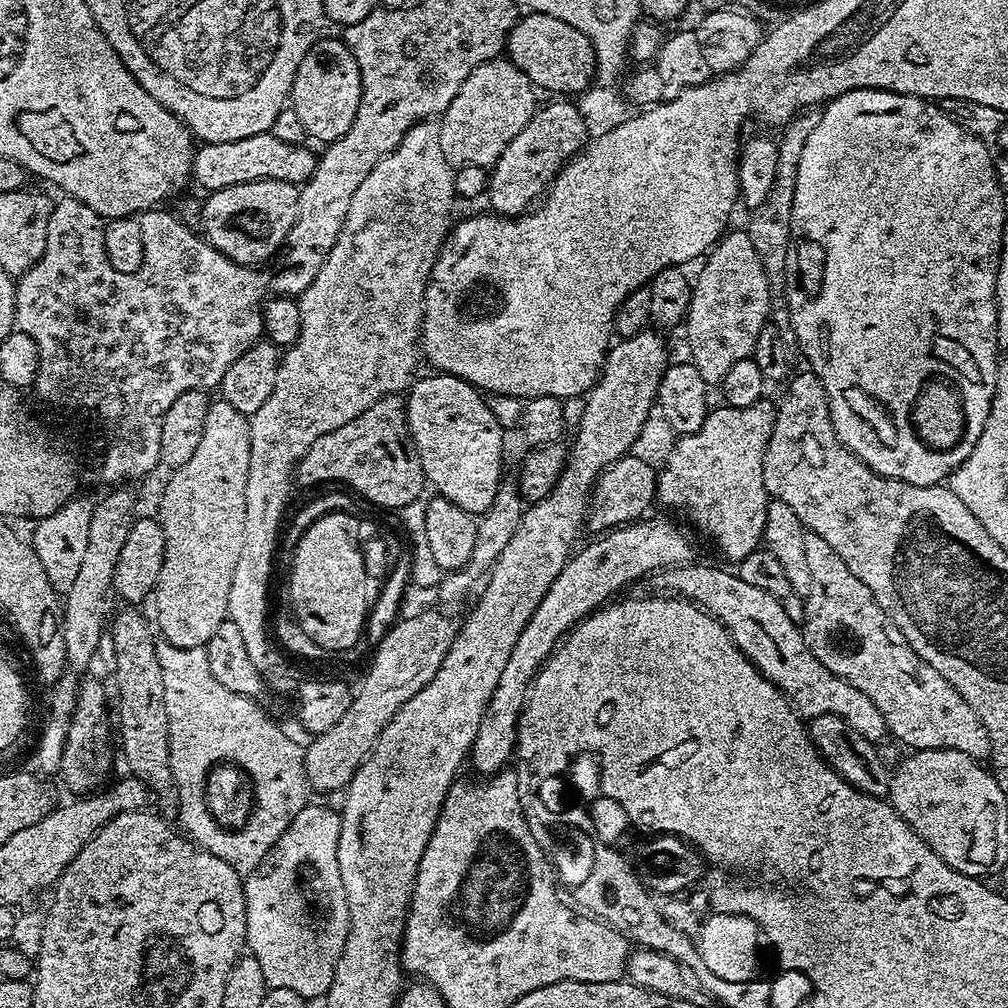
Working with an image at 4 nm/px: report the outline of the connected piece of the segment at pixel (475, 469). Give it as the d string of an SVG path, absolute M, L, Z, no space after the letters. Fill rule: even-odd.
M421 375L406 392L408 429L420 455L425 481L462 510L485 512L500 488L504 429L480 389L457 376L431 375Z

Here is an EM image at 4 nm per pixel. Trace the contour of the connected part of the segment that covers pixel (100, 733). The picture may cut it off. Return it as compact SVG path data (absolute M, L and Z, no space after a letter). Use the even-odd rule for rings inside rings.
M80 680L77 690L76 690L76 704L73 706L72 717L68 720L68 733L66 734L66 742L64 743L64 749L62 750L62 762L60 763L59 775L61 777L64 776L64 780L68 783L68 788L72 792L72 794L92 794L97 791L101 787L99 785L103 782L104 779L108 776L108 771L112 768L112 748L114 752L114 744L108 741L108 696L104 693L104 688L99 684L96 680Z

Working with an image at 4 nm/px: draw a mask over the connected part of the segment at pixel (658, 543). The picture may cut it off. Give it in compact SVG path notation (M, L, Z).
M649 518L641 519L639 522L633 522L631 524L621 524L620 527L611 529L603 534L597 535L596 540L592 540L584 549L573 551L572 555L568 557L566 566L562 566L562 574L558 574L558 578L554 578L554 582L550 582L550 590L546 590L546 598L542 598L542 602L538 602L538 610L534 610L534 614L530 618L530 622L526 622L526 626L522 630L522 634L518 634L518 642L514 642L514 650L510 650L510 658L506 661L506 666L502 669L502 674L498 678L498 686L494 686L494 694L490 694L490 702L486 702L486 710L482 710L482 722L478 722L478 734L474 734L474 742L472 743L472 751L470 753L470 764L473 764L478 771L481 772L481 777L491 778L496 775L497 772L505 771L505 768L509 765L507 764L508 759L513 759L514 753L516 751L516 727L520 721L520 715L524 709L524 703L528 697L528 688L534 682L534 678L540 672L540 668L545 662L552 657L553 652L556 651L561 640L580 623L581 620L586 616L593 615L607 601L614 592L618 591L619 588L624 588L627 584L632 584L635 582L639 576L644 576L649 572L649 574L655 573L657 570L663 570L666 568L675 568L682 564L693 563L697 559L696 548L692 545L693 533L689 531L687 527L679 528L672 520L648 520Z

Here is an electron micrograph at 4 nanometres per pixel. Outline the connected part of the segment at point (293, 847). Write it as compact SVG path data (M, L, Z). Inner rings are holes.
M308 803L305 808L294 814L294 822L286 826L282 838L270 846L266 858L258 862L254 871L247 873L244 880L244 897L246 898L246 948L262 966L262 978L268 988L285 988L294 990L294 994L311 998L323 998L332 985L336 959L342 954L346 934L348 933L348 902L344 887L340 884L338 870L338 838L340 837L340 812L327 808L324 804ZM304 867L312 868L316 875L316 884L328 895L328 909L324 917L315 924L312 912L308 909L308 896L300 885L300 871Z

